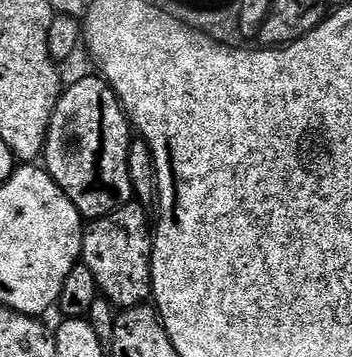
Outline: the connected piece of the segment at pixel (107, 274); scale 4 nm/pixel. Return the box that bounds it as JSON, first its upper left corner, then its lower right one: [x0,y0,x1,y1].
[81,204,154,308]

